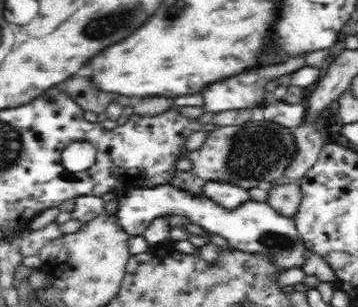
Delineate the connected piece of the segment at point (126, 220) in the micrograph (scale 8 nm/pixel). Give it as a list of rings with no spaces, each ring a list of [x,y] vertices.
[[[171,184],[158,185],[152,189],[131,189],[118,196],[118,220],[126,233],[143,235],[143,231],[160,217],[180,215],[188,217],[194,225],[200,225],[209,233],[221,235],[228,243],[246,252],[264,252],[272,256],[272,261],[286,269],[300,268],[303,264],[305,245],[295,228],[292,218],[282,216],[266,202],[248,199],[233,208],[226,208],[214,199]]]

